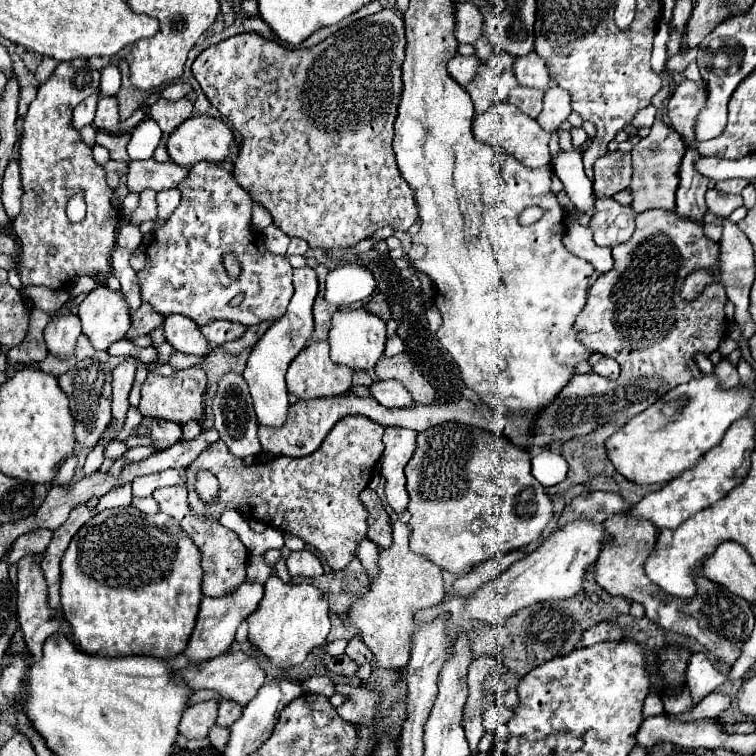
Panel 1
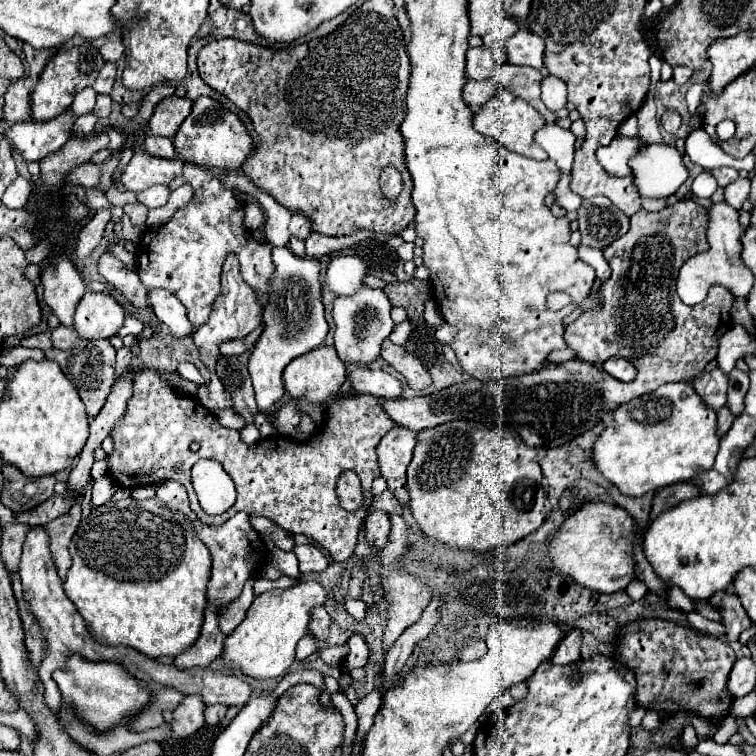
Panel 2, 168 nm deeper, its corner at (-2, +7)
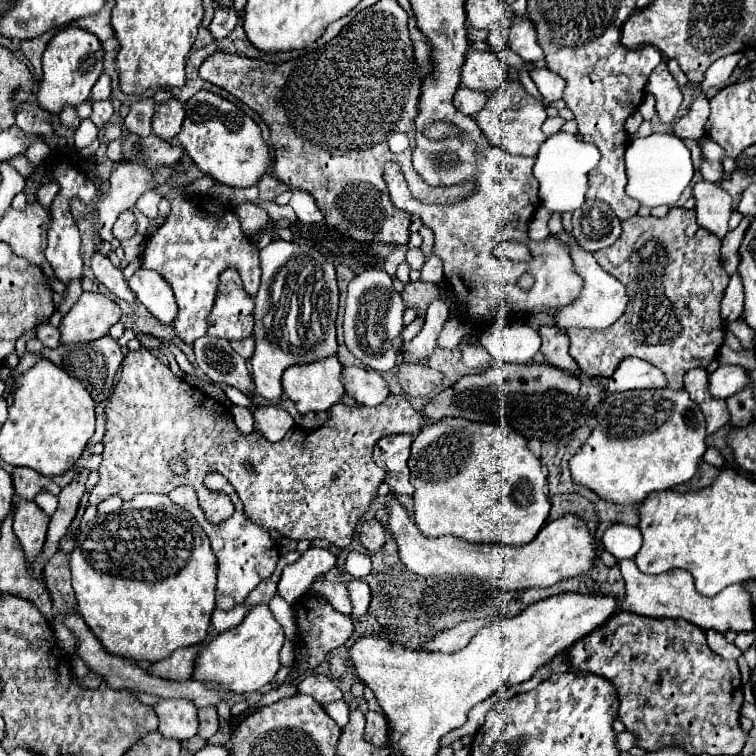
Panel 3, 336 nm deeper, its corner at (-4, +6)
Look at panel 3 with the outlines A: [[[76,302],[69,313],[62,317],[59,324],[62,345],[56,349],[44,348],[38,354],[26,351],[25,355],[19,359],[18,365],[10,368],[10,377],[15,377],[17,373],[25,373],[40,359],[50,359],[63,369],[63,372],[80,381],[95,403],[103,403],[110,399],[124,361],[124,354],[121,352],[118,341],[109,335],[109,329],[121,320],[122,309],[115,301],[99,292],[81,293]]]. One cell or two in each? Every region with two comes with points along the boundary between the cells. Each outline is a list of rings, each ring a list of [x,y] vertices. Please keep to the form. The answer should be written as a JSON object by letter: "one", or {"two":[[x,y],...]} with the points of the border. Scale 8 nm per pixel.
{"A":{"two":[[108,334],[94,340],[62,344]]}}

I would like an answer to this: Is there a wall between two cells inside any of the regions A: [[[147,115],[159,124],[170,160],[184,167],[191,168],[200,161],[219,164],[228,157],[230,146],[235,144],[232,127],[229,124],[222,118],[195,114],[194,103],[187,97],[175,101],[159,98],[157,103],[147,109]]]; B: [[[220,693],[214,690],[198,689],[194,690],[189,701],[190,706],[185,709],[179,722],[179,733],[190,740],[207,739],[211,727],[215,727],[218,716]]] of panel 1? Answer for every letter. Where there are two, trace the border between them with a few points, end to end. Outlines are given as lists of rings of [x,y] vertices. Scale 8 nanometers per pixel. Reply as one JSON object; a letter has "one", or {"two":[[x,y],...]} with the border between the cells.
{"A":{"two":[[195,114],[180,125],[165,137]]},"B":{"two":[[217,700],[210,698],[190,705]]}}

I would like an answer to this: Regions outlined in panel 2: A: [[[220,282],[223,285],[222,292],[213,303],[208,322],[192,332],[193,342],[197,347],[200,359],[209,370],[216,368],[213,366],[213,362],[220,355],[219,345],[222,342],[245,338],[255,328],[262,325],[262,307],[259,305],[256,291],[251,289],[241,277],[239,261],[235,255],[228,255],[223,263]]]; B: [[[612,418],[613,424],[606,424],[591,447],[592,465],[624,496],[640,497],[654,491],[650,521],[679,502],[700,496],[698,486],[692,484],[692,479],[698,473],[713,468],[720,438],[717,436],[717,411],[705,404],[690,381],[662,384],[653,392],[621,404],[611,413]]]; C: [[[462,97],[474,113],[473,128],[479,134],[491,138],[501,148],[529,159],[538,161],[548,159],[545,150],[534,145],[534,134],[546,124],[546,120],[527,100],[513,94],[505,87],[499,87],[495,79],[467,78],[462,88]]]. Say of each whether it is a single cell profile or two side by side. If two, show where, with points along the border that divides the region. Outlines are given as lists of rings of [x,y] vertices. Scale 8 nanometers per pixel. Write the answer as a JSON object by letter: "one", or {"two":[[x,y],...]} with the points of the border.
{"A":"one","B":{"two":[[691,481],[671,483],[654,491]]},"C":{"two":[[499,87],[487,101],[474,113]]}}

